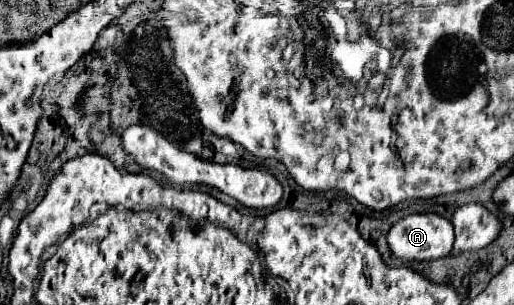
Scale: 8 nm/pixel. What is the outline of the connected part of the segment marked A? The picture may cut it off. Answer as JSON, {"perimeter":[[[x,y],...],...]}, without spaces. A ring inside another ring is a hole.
{"perimeter":[[[413,213],[397,221],[387,237],[389,249],[395,257],[407,259],[407,261],[423,261],[423,259],[439,259],[451,253],[455,241],[455,231],[451,219],[439,215],[439,213]]]}

